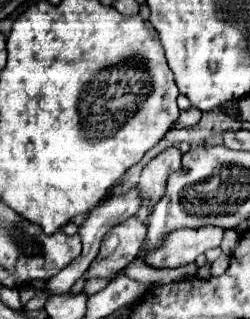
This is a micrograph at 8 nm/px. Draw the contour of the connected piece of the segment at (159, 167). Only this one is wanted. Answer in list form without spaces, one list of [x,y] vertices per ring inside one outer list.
[[[178,145],[164,149],[162,153],[158,153],[144,169],[142,169],[142,177],[138,187],[142,189],[142,197],[146,199],[148,207],[152,207],[162,195],[164,195],[164,187],[166,187],[166,177],[180,169],[180,159],[182,159],[182,151],[178,149]]]

